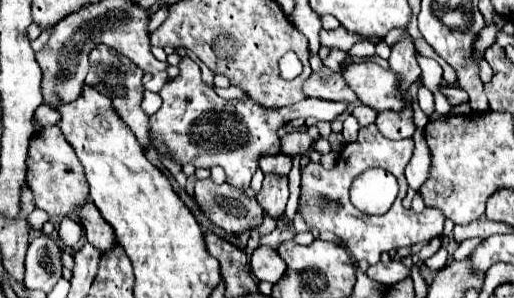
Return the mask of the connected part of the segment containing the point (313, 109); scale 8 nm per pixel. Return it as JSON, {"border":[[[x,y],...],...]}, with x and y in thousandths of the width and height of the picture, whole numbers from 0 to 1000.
{"border":[[[366,185],[350,205],[350,252],[319,285],[311,326],[319,332],[311,372],[292,393],[296,480],[323,487],[335,507],[339,534],[354,554],[374,547],[397,567],[428,554],[444,587],[444,614],[467,641],[479,641],[486,628],[486,601],[502,560],[502,534],[510,520],[537,520],[545,507],[541,433],[553,426],[556,406],[576,393],[650,406],[677,359],[677,346],[607,326],[588,332],[576,352],[533,366],[506,359],[506,346],[486,326],[436,339],[416,312],[412,292],[393,272],[389,225]]]}

